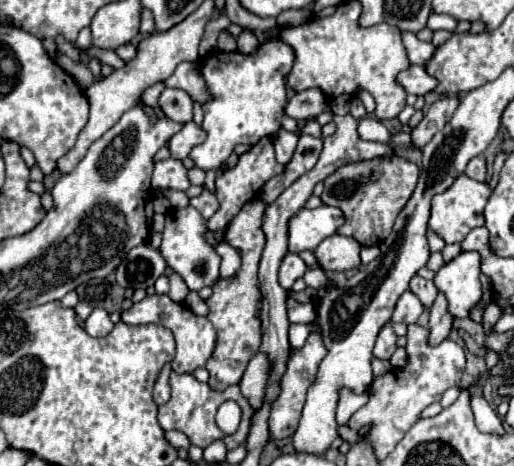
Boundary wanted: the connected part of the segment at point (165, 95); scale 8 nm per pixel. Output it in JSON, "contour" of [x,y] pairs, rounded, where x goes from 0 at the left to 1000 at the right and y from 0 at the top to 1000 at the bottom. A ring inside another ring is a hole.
{"contour":[[[319,189],[307,210],[307,232],[335,258],[362,266],[374,258],[374,215],[358,193]]]}

